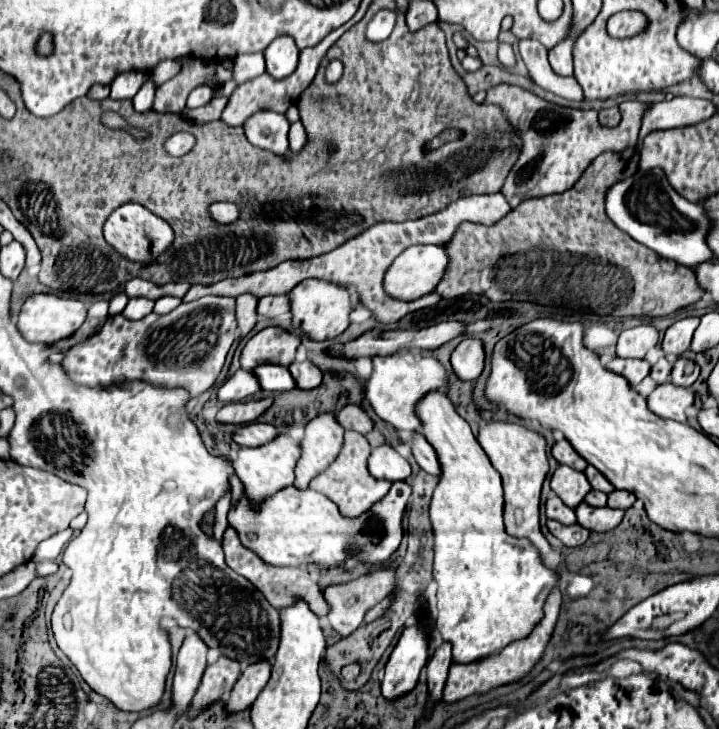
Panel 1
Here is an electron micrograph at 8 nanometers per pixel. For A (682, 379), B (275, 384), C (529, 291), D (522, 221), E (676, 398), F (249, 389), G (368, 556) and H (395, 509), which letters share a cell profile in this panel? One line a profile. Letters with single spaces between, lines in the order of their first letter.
A
B
C D
E
F
G H

